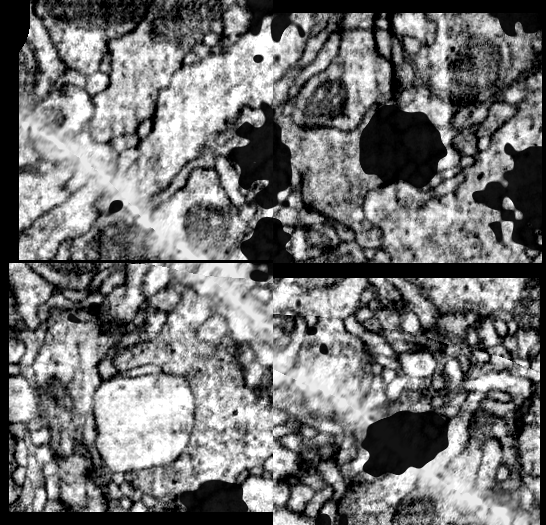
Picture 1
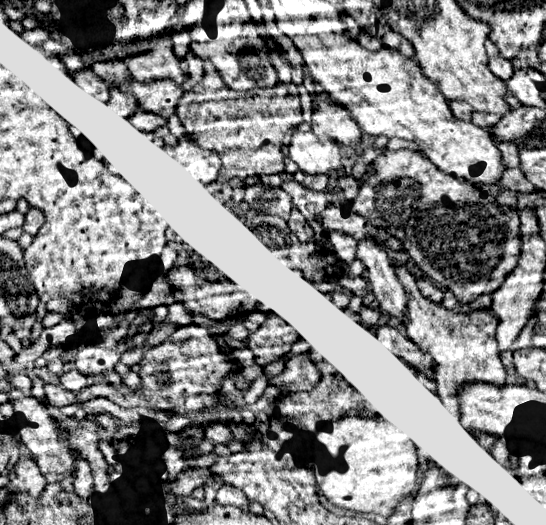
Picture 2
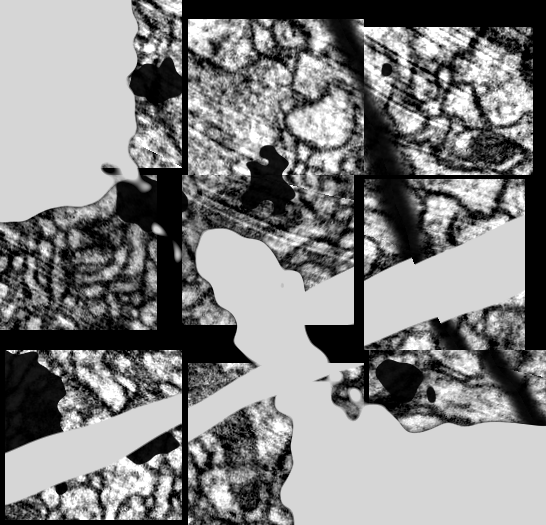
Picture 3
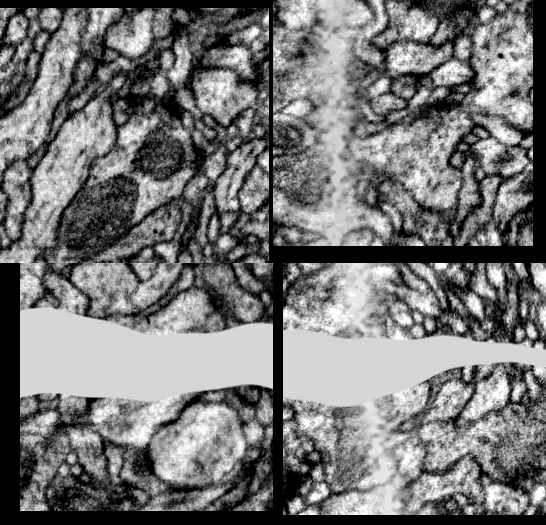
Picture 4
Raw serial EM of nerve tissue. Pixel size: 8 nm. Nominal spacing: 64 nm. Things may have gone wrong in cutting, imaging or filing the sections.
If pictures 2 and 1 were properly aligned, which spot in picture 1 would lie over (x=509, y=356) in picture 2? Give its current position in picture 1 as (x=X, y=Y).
(x=27, y=345)

